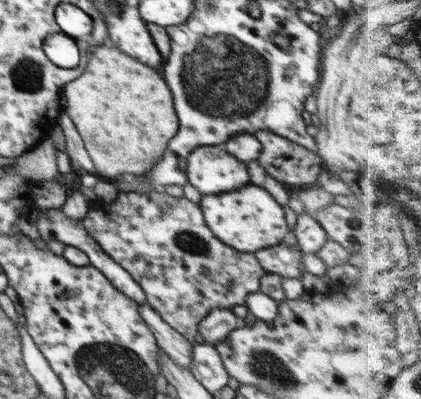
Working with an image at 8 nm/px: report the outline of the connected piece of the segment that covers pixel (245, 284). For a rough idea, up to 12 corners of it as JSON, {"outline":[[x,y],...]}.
{"outline":[[119,192],[82,219],[148,304],[196,344],[266,269],[201,207]]}

